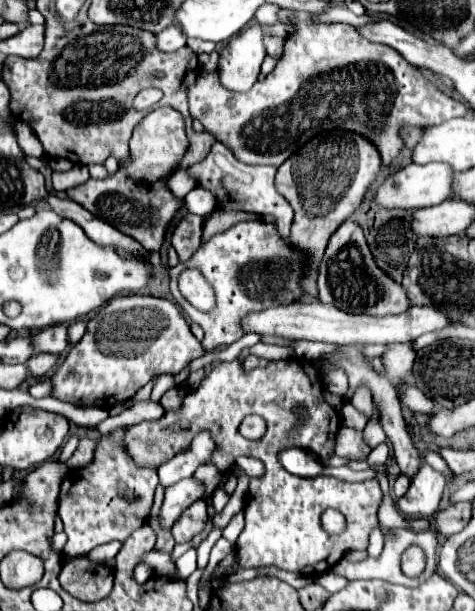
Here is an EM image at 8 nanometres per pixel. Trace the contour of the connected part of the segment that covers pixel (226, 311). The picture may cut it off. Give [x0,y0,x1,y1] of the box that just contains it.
[170,221,304,351]

